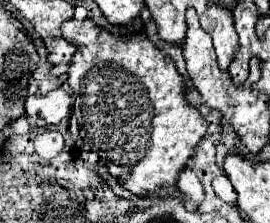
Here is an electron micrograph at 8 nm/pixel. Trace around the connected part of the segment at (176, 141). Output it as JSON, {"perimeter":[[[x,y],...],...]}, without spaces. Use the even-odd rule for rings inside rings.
{"perimeter":[[[69,19],[61,25],[61,31],[63,37],[77,47],[69,69],[69,87],[75,99],[73,113],[79,121],[79,135],[85,145],[99,153],[109,173],[135,195],[147,195],[147,191],[151,193],[161,187],[175,187],[181,169],[203,139],[207,123],[203,115],[185,101],[187,85],[177,73],[173,59],[157,49],[143,31],[117,37],[91,19]]]}

